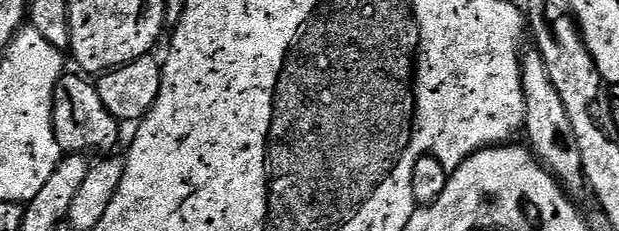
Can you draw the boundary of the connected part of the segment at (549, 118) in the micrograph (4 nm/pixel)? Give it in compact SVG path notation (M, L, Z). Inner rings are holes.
M530 48L522 55L522 87L524 88L524 108L526 109L525 141L535 158L562 183L567 191L583 189L580 148L576 148L576 136L568 121L568 111L564 109L556 87L548 76L548 68L536 48Z

